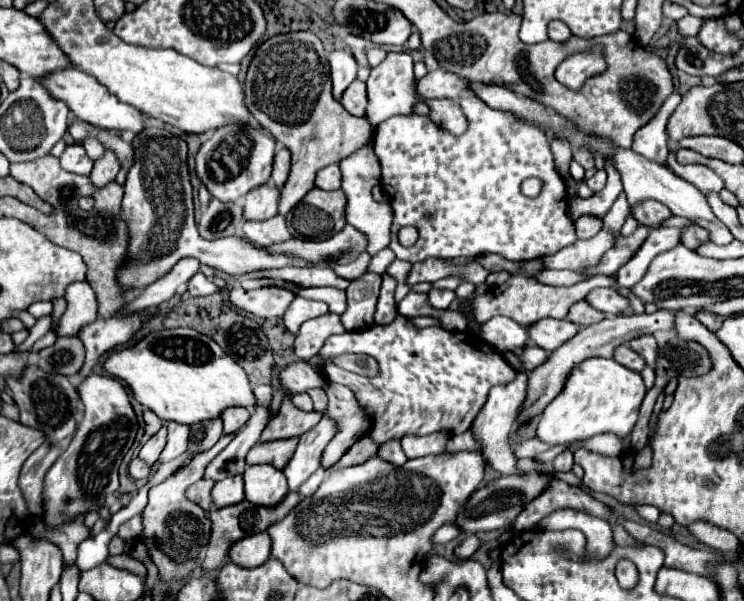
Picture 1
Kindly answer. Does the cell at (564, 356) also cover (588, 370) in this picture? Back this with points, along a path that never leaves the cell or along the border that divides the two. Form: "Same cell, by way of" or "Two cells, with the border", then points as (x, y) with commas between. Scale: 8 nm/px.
Two cells, with the border (557, 398), (558, 394), (562, 392), (566, 378), (568, 378), (574, 366), (578, 366), (580, 362), (593, 357), (613, 359)

